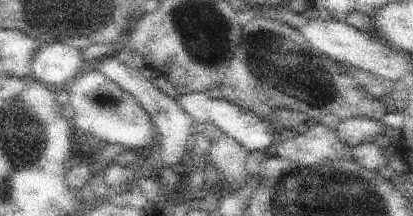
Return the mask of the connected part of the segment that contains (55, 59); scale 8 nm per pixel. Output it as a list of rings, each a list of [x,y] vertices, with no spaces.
[[[68,44],[40,45],[33,56],[31,73],[57,91],[68,85],[92,64],[82,61],[79,49]]]

